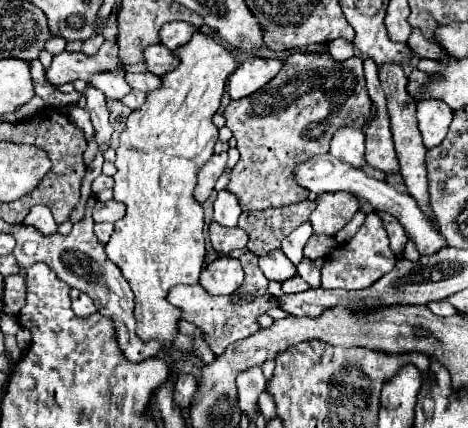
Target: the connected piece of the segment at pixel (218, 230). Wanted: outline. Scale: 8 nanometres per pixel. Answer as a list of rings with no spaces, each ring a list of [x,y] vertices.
[[[212,222],[208,226],[208,232],[210,232],[210,242],[218,254],[228,254],[234,248],[246,248],[246,244],[248,244],[248,232],[240,230],[238,226],[224,228],[224,226]]]

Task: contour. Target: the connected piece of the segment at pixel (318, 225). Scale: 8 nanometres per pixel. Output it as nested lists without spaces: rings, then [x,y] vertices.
[[[332,192],[332,194],[320,194],[318,206],[310,216],[312,228],[316,234],[328,234],[336,236],[358,212],[358,200],[350,192]]]

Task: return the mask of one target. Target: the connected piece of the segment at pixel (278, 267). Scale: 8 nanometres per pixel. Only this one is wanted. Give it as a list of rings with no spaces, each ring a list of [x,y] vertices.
[[[276,250],[268,256],[262,256],[260,270],[264,272],[264,276],[268,280],[276,280],[276,282],[284,282],[284,280],[290,280],[292,276],[296,276],[296,266],[284,256],[282,250]]]

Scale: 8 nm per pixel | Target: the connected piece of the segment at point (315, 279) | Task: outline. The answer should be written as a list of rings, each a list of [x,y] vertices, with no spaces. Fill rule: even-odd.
[[[302,258],[302,262],[298,264],[298,274],[300,274],[300,278],[306,280],[312,288],[321,286],[319,271],[320,269],[314,265],[314,262],[310,262],[308,258]]]

